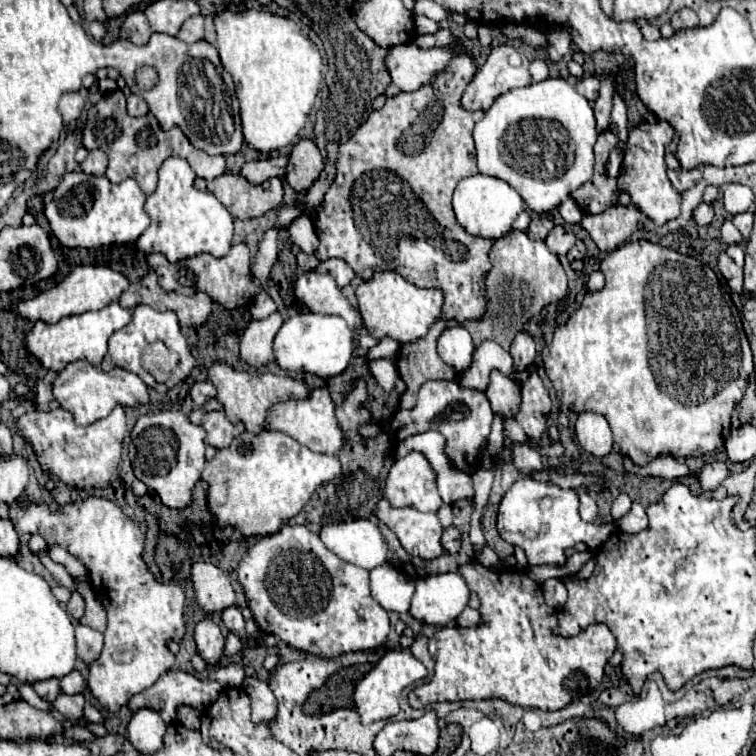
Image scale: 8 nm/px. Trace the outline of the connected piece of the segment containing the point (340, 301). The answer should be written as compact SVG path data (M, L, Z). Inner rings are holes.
M313 270L301 274L299 280L295 282L295 294L303 304L307 304L307 308L311 312L337 314L337 316L345 318L345 322L351 328L359 330L361 354L365 354L365 350L369 350L371 346L377 344L377 340L371 338L369 332L365 330L361 316L349 306L349 302L341 294L341 288L335 284L335 278L331 274L319 274Z

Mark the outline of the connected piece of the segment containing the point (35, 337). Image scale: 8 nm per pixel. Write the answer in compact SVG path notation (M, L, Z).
M111 302L109 306L95 310L95 312L61 318L57 324L35 322L35 326L25 338L25 344L27 344L27 350L41 362L41 366L53 372L61 372L69 362L75 362L79 358L85 358L93 366L99 366L107 352L109 336L115 330L121 330L123 326L127 326L129 320L131 320L131 312L121 308L119 302Z

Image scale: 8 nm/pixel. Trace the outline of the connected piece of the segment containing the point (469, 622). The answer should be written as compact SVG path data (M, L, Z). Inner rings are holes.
M467 606L467 608L457 616L457 624L459 624L459 626L469 626L469 628L471 628L471 626L477 626L477 624L479 624L479 618L481 618L479 612Z

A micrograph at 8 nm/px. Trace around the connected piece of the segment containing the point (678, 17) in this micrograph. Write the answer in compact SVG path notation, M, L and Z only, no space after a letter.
M681 8L677 14L673 14L671 18L671 26L673 30L683 30L683 28L695 28L699 24L697 14L691 8Z

